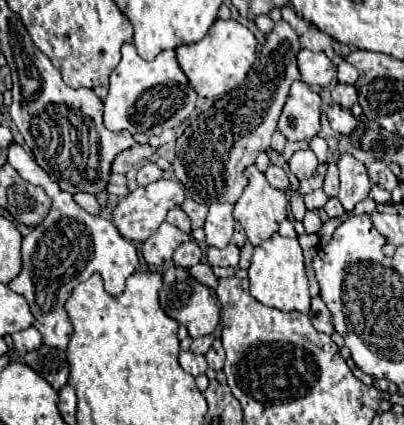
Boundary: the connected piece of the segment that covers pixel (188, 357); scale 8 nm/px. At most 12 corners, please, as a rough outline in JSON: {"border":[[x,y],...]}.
{"border":[[179,353],[179,363],[193,377],[207,371],[203,355]]}

